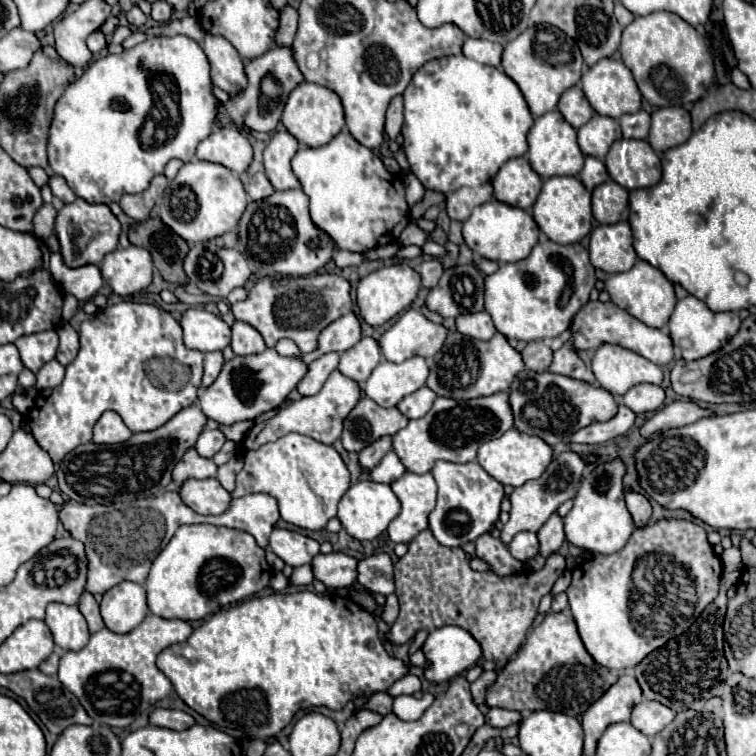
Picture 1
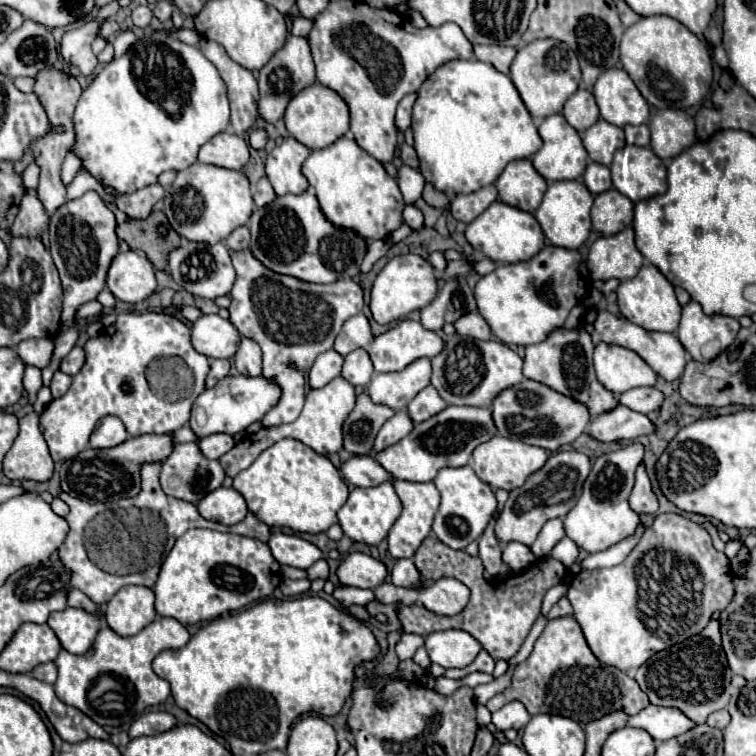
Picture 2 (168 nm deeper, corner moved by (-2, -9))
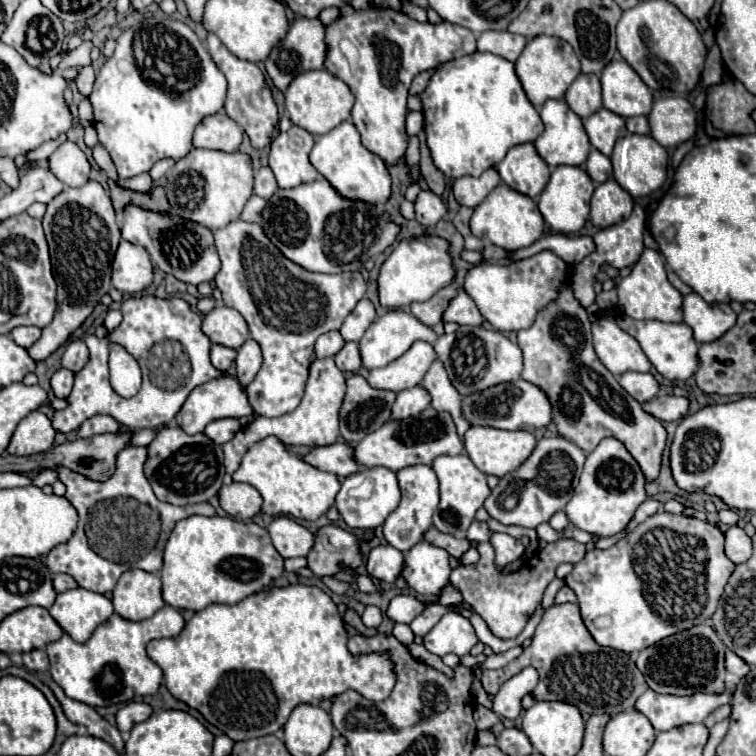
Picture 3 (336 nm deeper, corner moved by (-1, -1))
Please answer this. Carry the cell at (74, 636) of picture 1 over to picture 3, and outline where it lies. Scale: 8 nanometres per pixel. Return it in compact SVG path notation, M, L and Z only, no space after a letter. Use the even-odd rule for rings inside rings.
M82 587L58 593L50 607L50 615L76 643L86 643L92 631L112 613L112 601L106 595Z

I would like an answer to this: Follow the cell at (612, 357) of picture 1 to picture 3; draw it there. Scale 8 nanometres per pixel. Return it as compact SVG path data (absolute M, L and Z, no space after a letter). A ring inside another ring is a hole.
M598 317L592 323L594 349L604 367L620 377L624 371L650 371L650 361L640 343L622 331L612 317Z

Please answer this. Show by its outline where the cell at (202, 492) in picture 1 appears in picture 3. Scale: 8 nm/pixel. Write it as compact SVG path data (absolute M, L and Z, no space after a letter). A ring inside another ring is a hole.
M246 483L224 485L218 497L220 497L222 509L238 521L252 519L254 515L260 513L260 507L262 507L262 495L252 485L246 485Z

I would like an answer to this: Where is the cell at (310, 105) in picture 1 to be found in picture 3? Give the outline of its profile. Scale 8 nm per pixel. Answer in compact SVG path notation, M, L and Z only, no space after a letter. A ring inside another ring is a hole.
M326 69L304 71L296 75L296 79L292 79L292 83L288 85L284 97L286 97L286 111L290 115L290 121L310 131L312 135L324 135L336 125L340 125L342 121L346 121L354 105L354 95L350 87Z

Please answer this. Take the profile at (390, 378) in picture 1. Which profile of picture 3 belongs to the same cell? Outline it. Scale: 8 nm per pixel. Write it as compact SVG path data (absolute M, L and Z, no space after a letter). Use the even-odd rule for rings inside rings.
M416 341L404 355L390 361L386 367L372 369L368 375L368 383L372 387L400 393L422 383L432 359L436 359L432 343Z

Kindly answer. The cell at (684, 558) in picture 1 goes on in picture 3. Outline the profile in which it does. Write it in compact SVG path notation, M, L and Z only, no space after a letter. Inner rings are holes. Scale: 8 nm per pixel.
M658 511L644 523L638 523L630 535L614 543L610 549L590 549L586 557L572 567L564 581L576 593L582 619L596 643L632 653L642 651L668 635L702 625L712 617L732 571L734 563L724 555L724 535L716 525Z

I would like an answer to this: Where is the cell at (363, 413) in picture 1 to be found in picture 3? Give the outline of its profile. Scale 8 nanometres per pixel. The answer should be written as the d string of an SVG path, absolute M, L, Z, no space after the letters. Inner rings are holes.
M362 375L346 379L346 395L340 409L340 435L352 445L364 439L368 431L376 431L380 423L390 419L396 393L372 389Z

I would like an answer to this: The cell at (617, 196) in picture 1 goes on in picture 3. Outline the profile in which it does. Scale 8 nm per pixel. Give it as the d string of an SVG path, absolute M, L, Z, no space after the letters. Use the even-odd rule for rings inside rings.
M614 179L596 187L590 201L590 221L596 227L610 227L628 219L634 199Z

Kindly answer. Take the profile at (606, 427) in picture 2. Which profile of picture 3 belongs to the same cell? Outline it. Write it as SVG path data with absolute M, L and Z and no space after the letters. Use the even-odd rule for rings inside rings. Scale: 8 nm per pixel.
M664 395L664 397L656 397L654 401L644 403L642 407L650 415L656 415L660 421L678 421L688 413L690 399L676 397L676 395Z

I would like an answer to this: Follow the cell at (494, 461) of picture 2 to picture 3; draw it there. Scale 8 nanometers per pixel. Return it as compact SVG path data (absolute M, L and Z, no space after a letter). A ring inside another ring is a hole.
M470 427L464 435L464 449L472 463L486 475L496 475L504 477L508 471L514 471L528 459L528 455L536 447L536 437L528 431L502 431L502 429L492 429L492 427Z

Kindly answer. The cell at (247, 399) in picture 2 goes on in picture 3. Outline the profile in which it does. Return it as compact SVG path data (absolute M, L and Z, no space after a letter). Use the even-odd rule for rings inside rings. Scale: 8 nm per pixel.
M224 375L220 379L212 379L200 387L196 387L188 399L184 401L182 409L176 413L176 425L194 435L194 433L200 433L204 431L204 427L214 421L214 419L224 419L224 417L244 417L244 415L252 415L252 407L248 403L248 397L246 397L246 391L240 387L240 383L236 381L236 377L232 375Z

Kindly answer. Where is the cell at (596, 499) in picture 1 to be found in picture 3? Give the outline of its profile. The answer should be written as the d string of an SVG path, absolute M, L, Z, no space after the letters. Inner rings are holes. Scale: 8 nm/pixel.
M610 437L602 439L598 447L586 457L580 483L564 511L574 527L596 537L612 537L630 523L634 511L642 501L646 501L646 497L646 477L640 465L618 439Z

